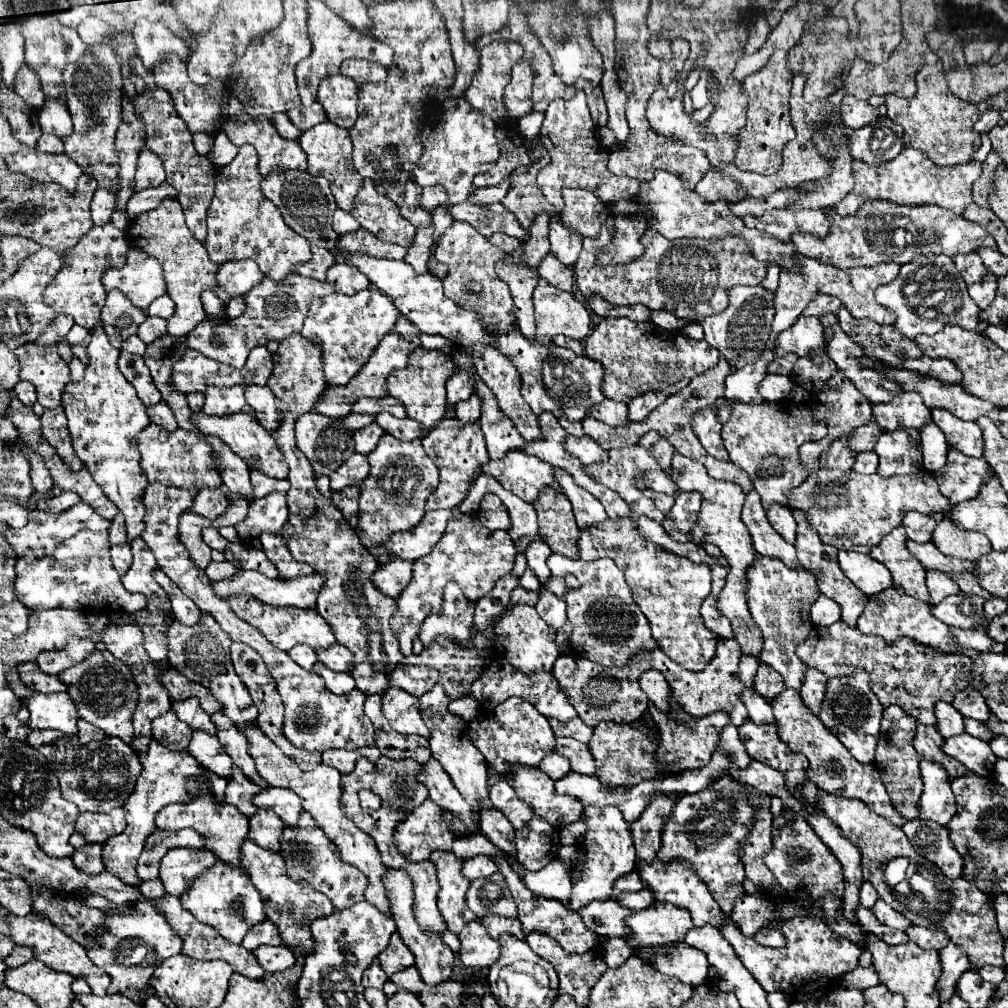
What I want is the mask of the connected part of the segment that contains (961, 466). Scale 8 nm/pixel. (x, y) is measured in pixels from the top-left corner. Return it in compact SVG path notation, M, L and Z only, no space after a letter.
M950 449L946 465L934 473L934 479L940 485L940 493L950 501L950 507L930 517L946 517L954 505L974 499L988 475L990 465L984 457L966 457L958 449Z

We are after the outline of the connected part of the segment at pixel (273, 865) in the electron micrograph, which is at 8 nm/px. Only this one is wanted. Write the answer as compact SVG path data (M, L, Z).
M244 841L242 845L242 863L248 867L250 879L262 897L266 919L276 925L282 941L288 945L302 945L304 951L310 953L314 947L314 939L310 937L310 923L314 919L328 917L334 911L334 907L330 905L330 899L310 889L310 885L306 885L304 881L302 883L290 881L290 877L286 875L282 857L266 849L258 849L258 845L254 845L252 841Z

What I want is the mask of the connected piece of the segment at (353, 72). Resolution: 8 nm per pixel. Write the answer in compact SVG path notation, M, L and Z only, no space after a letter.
M344 61L340 71L344 77L350 77L358 85L386 81L386 69L382 69L382 65L374 65L370 61Z

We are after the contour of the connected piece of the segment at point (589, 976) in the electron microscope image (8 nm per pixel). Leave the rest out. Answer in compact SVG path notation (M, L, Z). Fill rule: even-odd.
M530 933L526 941L530 949L542 959L546 959L558 973L558 979L560 979L558 993L570 995L580 1007L588 1005L592 987L598 983L602 973L608 969L602 955L594 951L594 953L570 957L562 953L562 949L558 949L558 945L554 945L554 941L550 941L550 937L542 933Z

